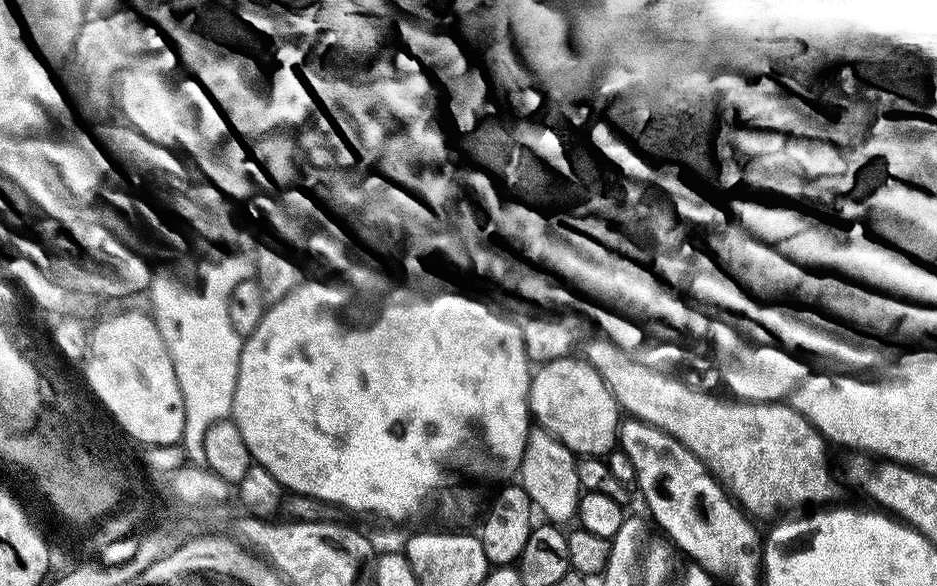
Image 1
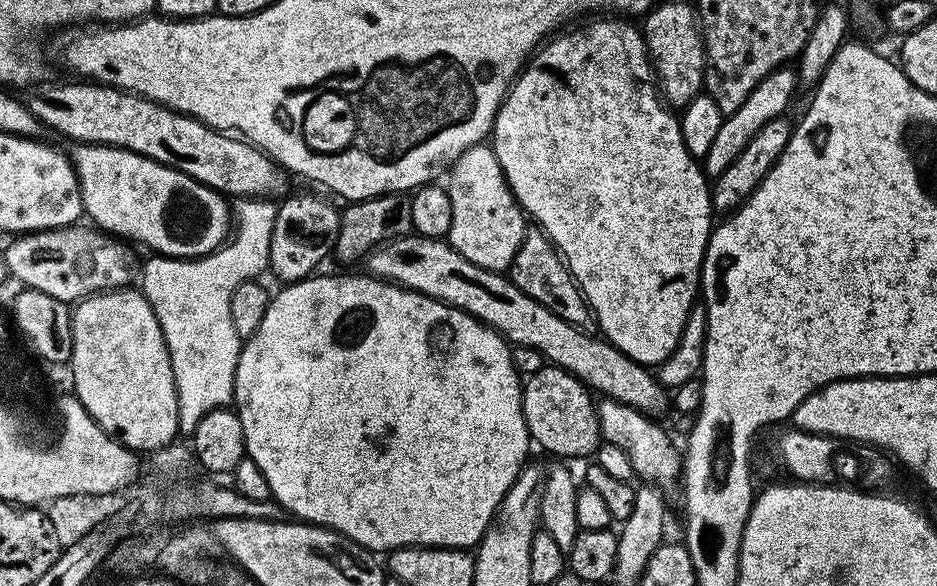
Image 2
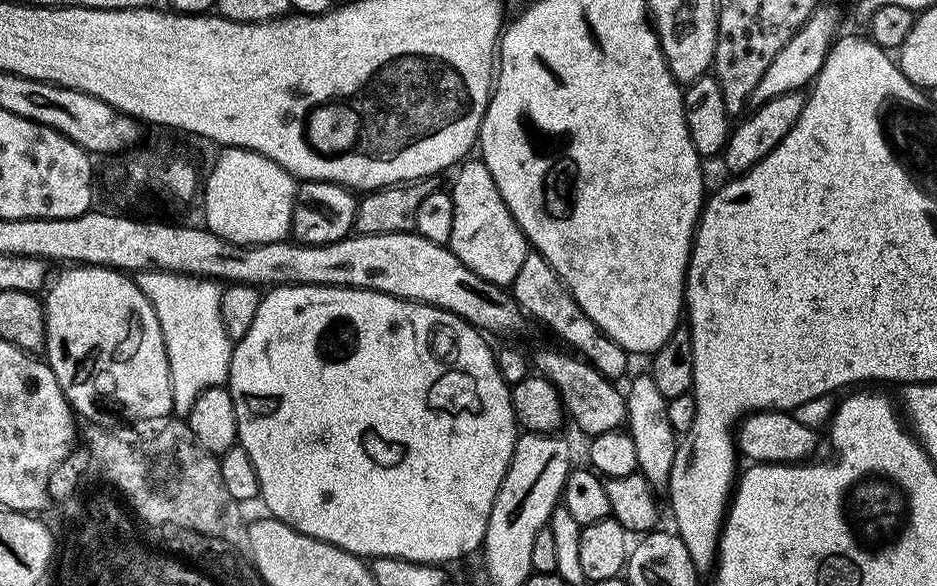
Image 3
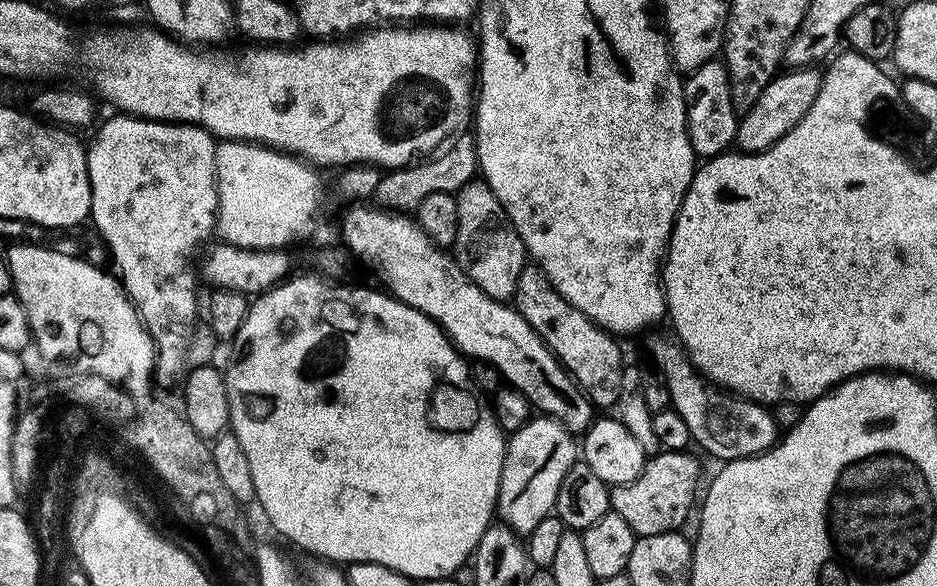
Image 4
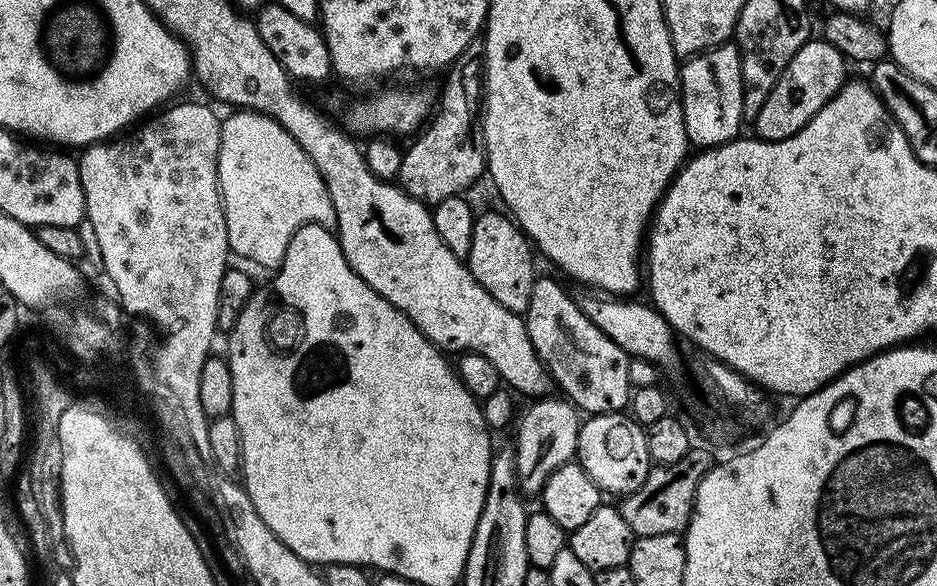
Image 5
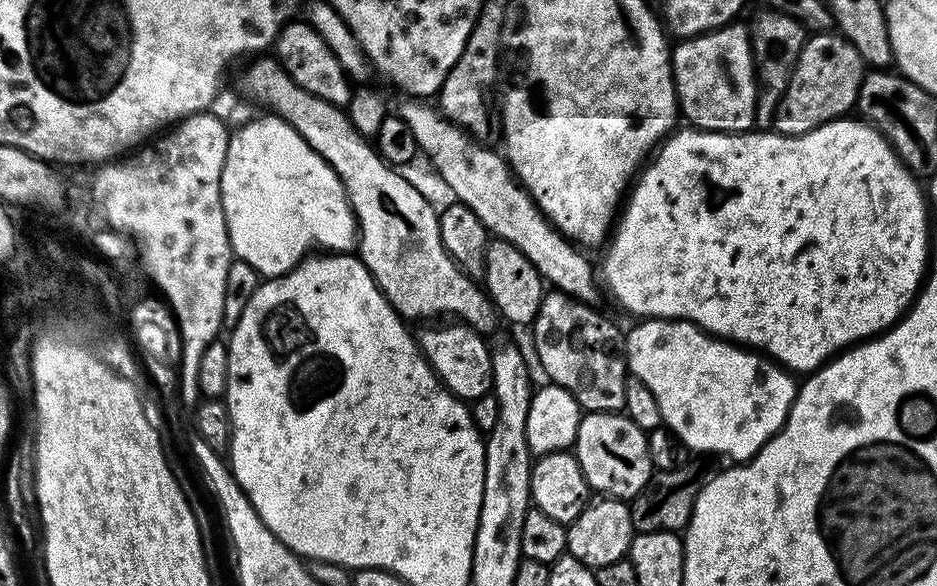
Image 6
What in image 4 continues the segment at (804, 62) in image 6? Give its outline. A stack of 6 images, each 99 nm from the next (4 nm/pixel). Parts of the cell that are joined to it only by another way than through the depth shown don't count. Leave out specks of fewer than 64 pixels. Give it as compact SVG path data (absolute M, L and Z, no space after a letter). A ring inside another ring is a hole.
M816 66L781 71L766 86L766 90L758 94L758 102L754 102L754 106L737 119L735 147L744 154L773 148L791 128L806 118L806 110L810 110L810 106L814 106L814 98L818 98L821 79L821 69Z

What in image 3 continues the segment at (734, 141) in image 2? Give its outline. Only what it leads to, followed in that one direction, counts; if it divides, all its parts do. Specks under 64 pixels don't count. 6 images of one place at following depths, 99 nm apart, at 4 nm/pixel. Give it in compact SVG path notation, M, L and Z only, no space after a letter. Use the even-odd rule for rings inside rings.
M828 2L821 3L820 7L813 10L810 18L798 30L798 34L794 34L794 38L790 38L790 42L786 42L786 46L782 46L778 54L774 54L774 62L766 66L766 74L762 74L758 86L754 86L751 103L753 105L764 104L770 98L778 98L778 94L790 94L807 89L822 70L828 51L832 49L841 31L839 28L839 10Z

